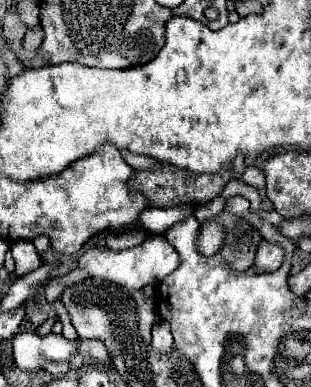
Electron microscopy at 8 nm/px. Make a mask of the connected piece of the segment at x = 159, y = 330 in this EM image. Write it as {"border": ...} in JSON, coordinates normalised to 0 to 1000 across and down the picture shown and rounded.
{"border":[[[511,832],[492,842],[492,879],[486,879],[486,899],[505,910],[505,915],[531,915],[556,899],[556,879],[550,879],[550,853],[543,853],[543,837],[531,832]]]}

